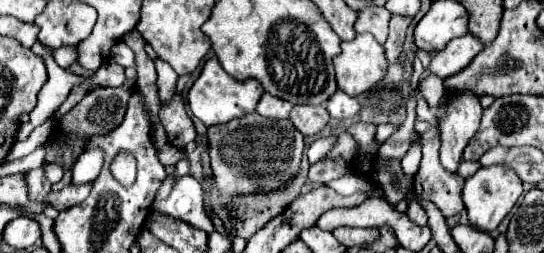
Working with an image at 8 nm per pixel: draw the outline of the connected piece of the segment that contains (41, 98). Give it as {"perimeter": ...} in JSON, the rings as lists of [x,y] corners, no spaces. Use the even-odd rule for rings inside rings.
{"perimeter":[[[36,42],[32,46],[32,52],[36,52],[44,60],[46,70],[48,70],[48,82],[44,84],[44,88],[38,94],[36,108],[29,113],[30,125],[19,126],[16,134],[18,141],[26,140],[34,128],[40,126],[40,124],[44,124],[54,114],[54,110],[60,108],[60,104],[64,102],[64,98],[68,96],[68,92],[72,90],[72,86],[76,86],[76,84],[80,84],[84,80],[84,78],[74,76],[68,70],[60,68],[54,62],[52,52],[48,48],[44,48],[40,42]]]}

